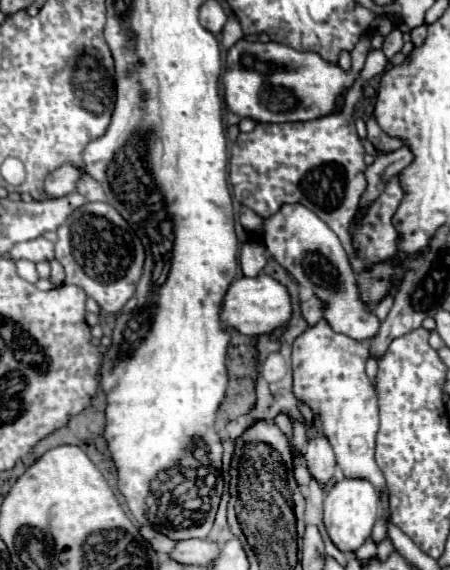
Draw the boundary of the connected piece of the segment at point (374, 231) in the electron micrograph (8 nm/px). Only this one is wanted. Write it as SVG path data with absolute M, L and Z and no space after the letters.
M395 176L385 184L385 190L379 194L379 198L361 212L361 218L355 218L351 222L349 234L351 234L351 240L353 240L353 248L367 262L377 264L377 262L393 260L395 254L399 252L399 232L393 226L393 216L395 216L395 212L397 212L403 198L405 198L405 190L399 182L399 176Z

